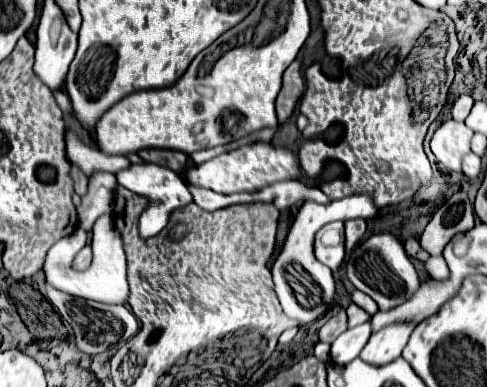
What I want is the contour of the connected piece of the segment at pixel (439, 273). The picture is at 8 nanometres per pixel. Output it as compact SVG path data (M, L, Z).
M430 257L426 261L426 271L432 279L448 279L450 277L450 269L448 269L444 257Z

